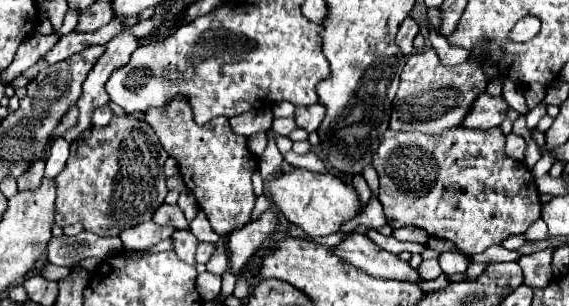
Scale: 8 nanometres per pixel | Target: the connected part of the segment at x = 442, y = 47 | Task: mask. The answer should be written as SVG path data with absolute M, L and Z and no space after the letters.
M427 24L427 28L429 28L429 42L431 42L431 46L435 48L439 60L445 66L457 66L457 64L463 64L467 60L467 54L469 54L467 50L457 48L457 46L451 46L447 42L447 38L441 36L441 34L437 34L437 32L433 32L433 28L429 24Z

